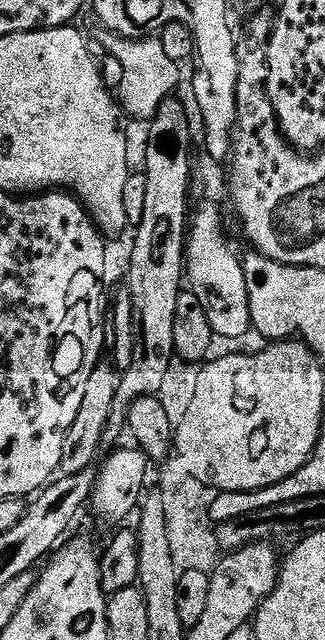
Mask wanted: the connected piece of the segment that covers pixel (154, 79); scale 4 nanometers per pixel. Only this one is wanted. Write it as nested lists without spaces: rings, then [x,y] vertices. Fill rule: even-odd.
[[[102,31],[101,44],[108,55],[114,56],[123,66],[123,82],[119,89],[119,107],[126,117],[148,122],[153,119],[163,101],[170,99],[181,80],[178,61],[167,58],[160,39],[128,40],[113,32]]]

